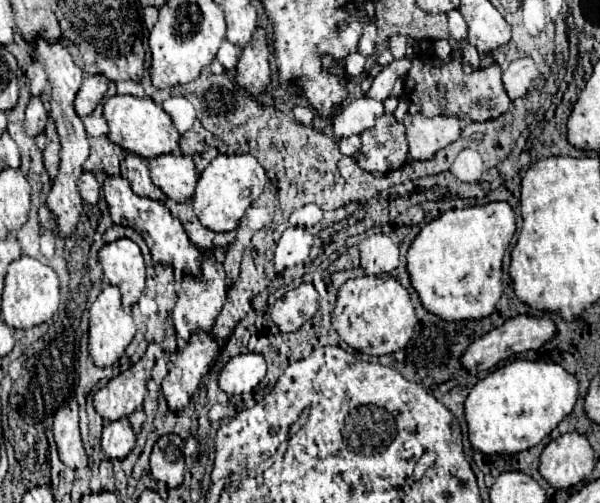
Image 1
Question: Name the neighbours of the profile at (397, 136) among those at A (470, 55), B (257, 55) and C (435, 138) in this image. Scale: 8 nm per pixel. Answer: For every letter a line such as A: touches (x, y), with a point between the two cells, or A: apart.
A: apart
B: apart
C: touches (406, 140)

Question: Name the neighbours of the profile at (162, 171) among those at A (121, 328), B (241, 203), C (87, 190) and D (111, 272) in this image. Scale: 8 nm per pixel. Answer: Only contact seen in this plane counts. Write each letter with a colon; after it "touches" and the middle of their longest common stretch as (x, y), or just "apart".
A: apart
B: touches (195, 186)
C: apart
D: apart

